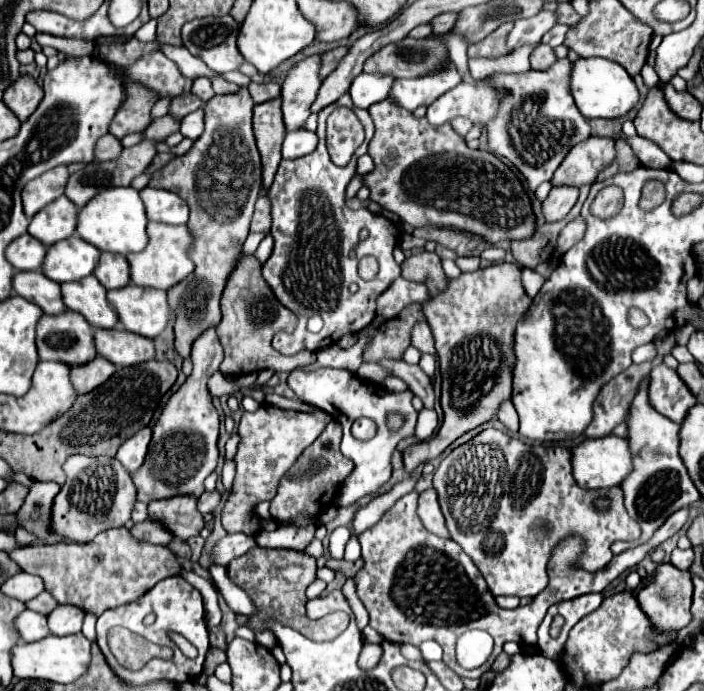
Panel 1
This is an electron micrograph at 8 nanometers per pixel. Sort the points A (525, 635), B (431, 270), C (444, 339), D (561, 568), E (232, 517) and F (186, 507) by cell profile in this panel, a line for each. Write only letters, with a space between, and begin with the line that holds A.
A D
B
C
E
F

